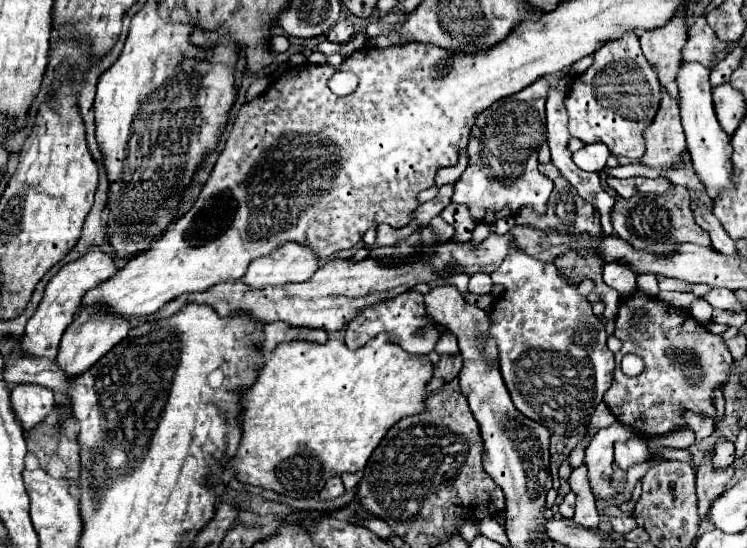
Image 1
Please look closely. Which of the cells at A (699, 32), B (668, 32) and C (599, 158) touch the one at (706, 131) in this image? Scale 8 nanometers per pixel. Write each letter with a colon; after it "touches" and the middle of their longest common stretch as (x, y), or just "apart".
A: touches (696, 63)
B: touches (676, 80)
C: apart

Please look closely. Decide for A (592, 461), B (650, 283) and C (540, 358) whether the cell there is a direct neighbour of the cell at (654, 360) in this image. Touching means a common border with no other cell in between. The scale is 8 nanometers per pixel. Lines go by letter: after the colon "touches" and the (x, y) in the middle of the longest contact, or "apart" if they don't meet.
A: touches (627, 424)
B: touches (646, 294)
C: touches (612, 377)

